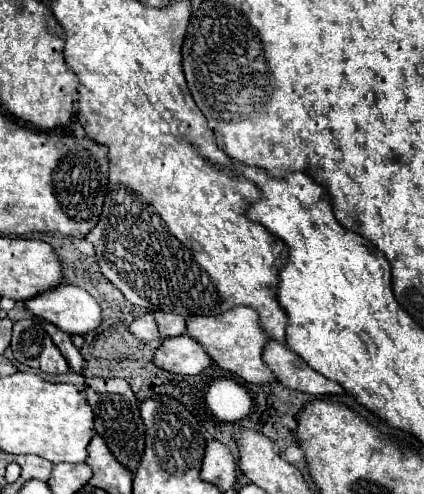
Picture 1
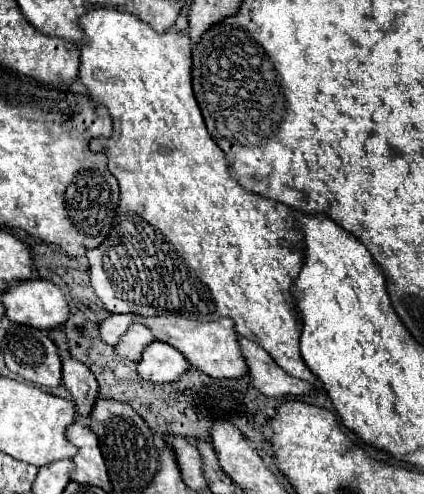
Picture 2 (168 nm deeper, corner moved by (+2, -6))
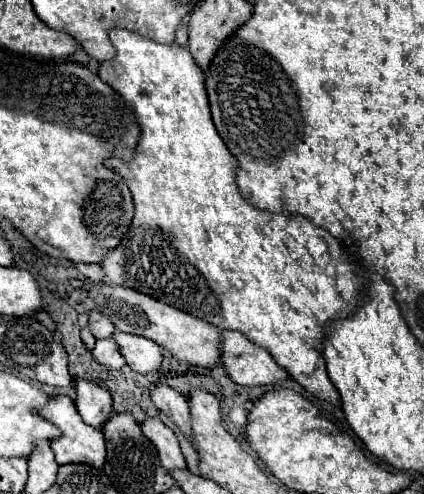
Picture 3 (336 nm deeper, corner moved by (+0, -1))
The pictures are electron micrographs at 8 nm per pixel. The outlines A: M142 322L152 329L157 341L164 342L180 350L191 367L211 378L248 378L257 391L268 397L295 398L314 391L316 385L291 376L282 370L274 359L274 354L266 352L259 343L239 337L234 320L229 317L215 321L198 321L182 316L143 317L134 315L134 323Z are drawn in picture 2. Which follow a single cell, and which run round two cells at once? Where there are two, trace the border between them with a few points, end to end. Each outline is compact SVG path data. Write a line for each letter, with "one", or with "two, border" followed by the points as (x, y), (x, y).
A: two, border (239, 337), (239, 346), (248, 368), (248, 377)

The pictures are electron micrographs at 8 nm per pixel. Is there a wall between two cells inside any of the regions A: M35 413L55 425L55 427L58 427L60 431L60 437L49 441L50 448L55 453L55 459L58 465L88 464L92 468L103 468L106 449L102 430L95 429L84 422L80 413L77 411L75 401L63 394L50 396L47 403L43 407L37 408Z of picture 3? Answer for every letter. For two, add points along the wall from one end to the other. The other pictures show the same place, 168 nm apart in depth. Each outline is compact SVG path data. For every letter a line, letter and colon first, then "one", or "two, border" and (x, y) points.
A: one

